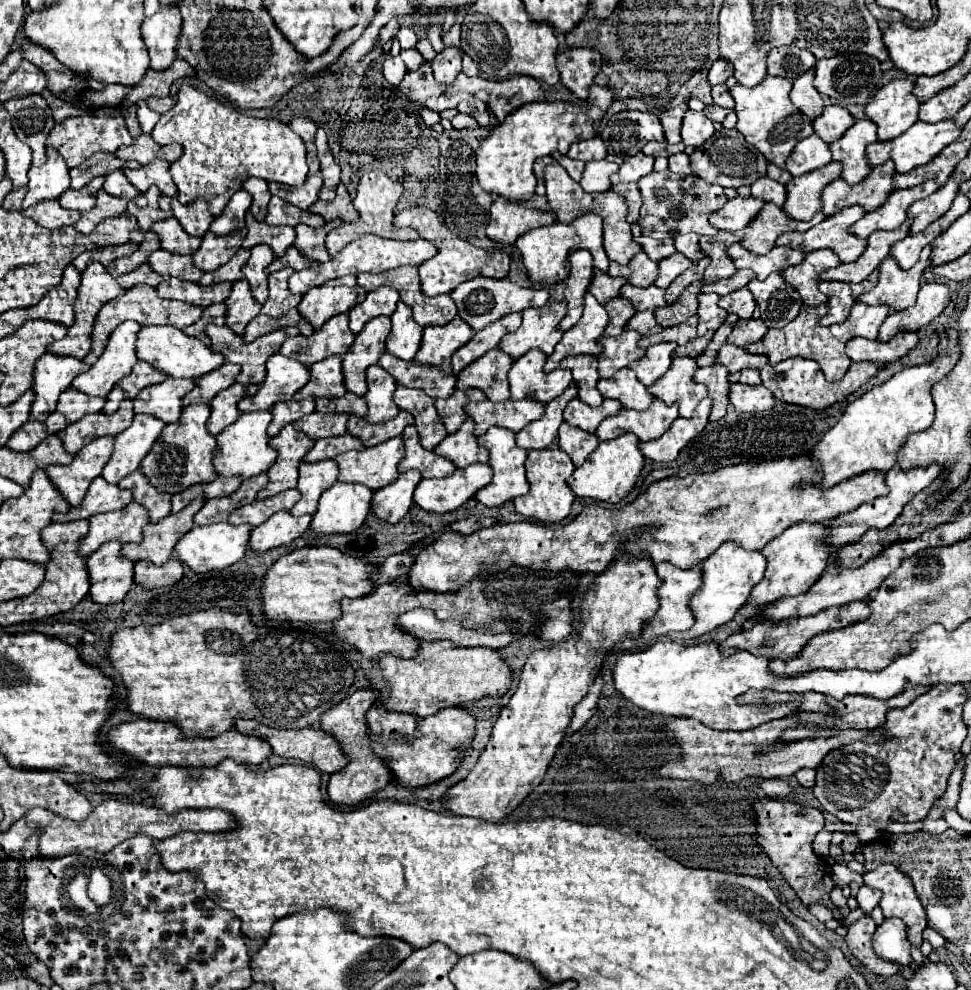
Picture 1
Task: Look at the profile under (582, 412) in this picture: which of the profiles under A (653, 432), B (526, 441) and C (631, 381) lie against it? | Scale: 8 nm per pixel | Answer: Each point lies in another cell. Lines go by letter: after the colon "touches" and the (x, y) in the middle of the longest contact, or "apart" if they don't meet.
A: touches (606, 417)
B: touches (565, 407)
C: touches (615, 399)

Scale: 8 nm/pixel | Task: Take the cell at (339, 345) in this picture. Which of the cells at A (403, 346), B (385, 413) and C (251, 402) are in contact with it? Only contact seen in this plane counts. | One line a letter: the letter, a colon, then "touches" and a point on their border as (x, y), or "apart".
A: apart
B: apart
C: touches (294, 359)

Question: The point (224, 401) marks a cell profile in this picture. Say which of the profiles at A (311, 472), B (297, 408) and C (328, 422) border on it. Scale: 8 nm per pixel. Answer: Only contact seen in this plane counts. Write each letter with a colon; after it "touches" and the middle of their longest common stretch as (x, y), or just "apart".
A: apart
B: apart
C: apart

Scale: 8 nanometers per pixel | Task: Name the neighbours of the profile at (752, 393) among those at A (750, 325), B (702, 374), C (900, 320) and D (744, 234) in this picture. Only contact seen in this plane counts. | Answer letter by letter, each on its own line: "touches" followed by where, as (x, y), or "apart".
A: apart
B: touches (727, 395)
C: apart
D: apart

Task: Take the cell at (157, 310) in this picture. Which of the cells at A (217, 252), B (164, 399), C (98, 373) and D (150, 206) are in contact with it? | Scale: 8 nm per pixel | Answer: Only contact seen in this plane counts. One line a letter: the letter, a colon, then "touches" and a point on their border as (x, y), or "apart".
A: apart
B: apart
C: touches (110, 334)
D: apart

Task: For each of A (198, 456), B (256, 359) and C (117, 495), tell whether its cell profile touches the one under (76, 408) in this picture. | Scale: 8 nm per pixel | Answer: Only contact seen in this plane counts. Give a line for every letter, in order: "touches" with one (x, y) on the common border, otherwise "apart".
A: apart
B: apart
C: apart

